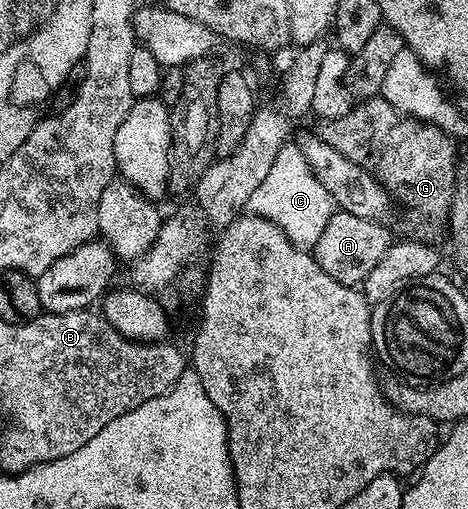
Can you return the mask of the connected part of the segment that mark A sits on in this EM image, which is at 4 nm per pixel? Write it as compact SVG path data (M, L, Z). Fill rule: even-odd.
M333 212L330 223L326 223L318 243L310 251L312 258L316 260L318 267L322 267L322 271L326 271L326 275L338 279L338 283L359 286L392 246L394 237L393 234L388 234L388 228L387 224L378 221L358 219L358 215Z

